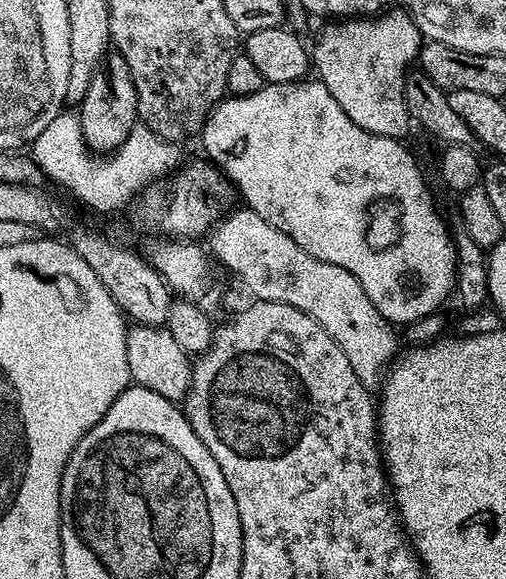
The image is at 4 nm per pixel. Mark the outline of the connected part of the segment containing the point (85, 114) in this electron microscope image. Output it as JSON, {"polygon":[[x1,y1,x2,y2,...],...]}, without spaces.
{"polygon":[[109,53,100,63,94,80,90,80,90,88,86,88,86,96,78,103,78,117,89,150,100,156,117,150,138,125,138,96,130,68,126,68,126,60,121,54]]}

